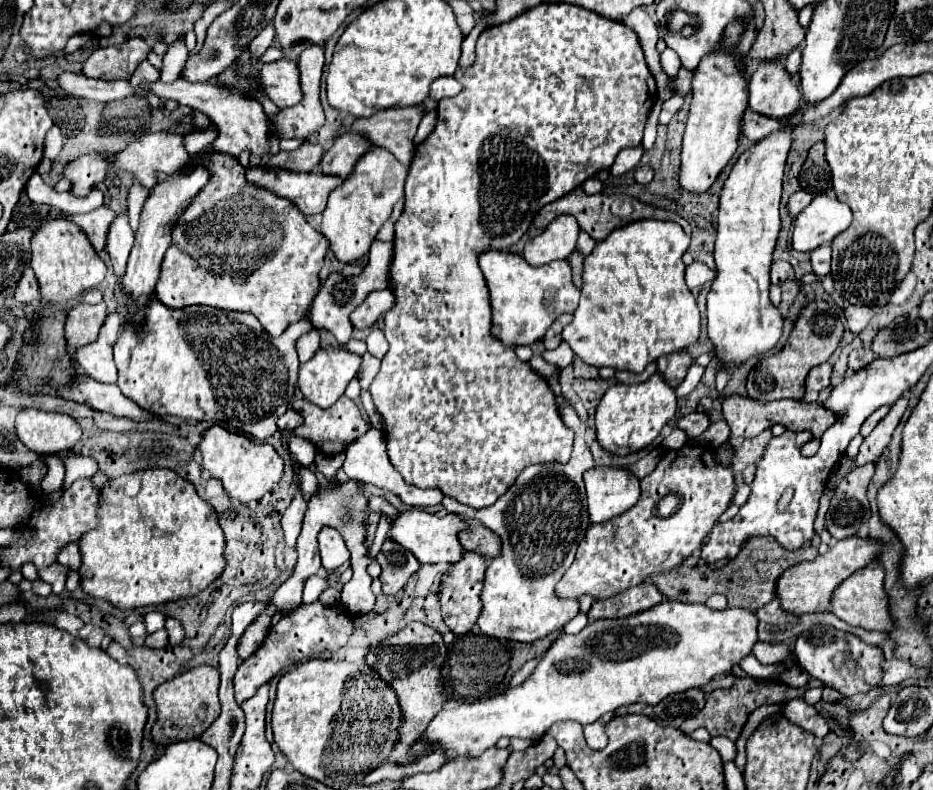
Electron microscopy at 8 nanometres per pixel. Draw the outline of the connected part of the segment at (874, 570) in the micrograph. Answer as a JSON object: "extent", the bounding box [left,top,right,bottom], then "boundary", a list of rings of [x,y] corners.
{"extent":[830,561,892,631],"boundary":[[[878,561],[868,563],[860,571],[852,573],[848,579],[844,579],[830,597],[830,613],[834,613],[838,619],[846,621],[848,625],[858,625],[870,631],[890,631],[892,619],[888,613],[888,597],[882,591],[884,581],[884,569]]]}

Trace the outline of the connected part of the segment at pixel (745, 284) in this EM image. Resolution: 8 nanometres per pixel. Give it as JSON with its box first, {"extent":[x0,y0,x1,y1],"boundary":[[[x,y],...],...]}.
{"extent":[706,129,790,367],"boundary":[[[788,129],[780,131],[778,135],[768,135],[766,139],[754,143],[754,147],[746,149],[738,157],[722,189],[722,195],[720,195],[720,209],[718,209],[718,221],[716,221],[718,235],[716,235],[716,247],[714,247],[718,275],[712,281],[712,287],[706,299],[708,299],[708,337],[714,343],[714,349],[720,361],[728,367],[736,367],[752,355],[766,353],[780,339],[782,315],[772,305],[768,297],[768,287],[770,287],[772,253],[774,253],[774,245],[780,233],[778,207],[780,207],[782,177],[784,177],[784,165],[786,165],[788,151],[790,151],[790,131]]]}

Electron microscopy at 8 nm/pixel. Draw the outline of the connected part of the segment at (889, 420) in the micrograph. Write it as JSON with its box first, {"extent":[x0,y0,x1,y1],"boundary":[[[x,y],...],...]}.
{"extent":[854,395,908,465],"boundary":[[[904,395],[904,397],[900,397],[900,399],[892,405],[890,413],[888,413],[888,415],[874,427],[874,431],[864,439],[864,443],[860,445],[860,453],[854,457],[854,463],[856,463],[856,465],[872,463],[872,461],[876,461],[876,459],[882,455],[882,451],[884,451],[884,447],[888,447],[888,443],[890,443],[890,439],[892,439],[892,431],[894,431],[896,425],[900,423],[906,407],[908,407],[908,397]]]}

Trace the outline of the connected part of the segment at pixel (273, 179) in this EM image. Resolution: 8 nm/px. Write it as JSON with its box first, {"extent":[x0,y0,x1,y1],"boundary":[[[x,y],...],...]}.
{"extent":[246,167,344,217],"boundary":[[[248,167],[246,179],[258,189],[266,189],[278,197],[290,199],[306,217],[322,213],[326,209],[330,191],[344,181],[340,177],[322,175],[320,171],[262,171],[262,167]]]}

